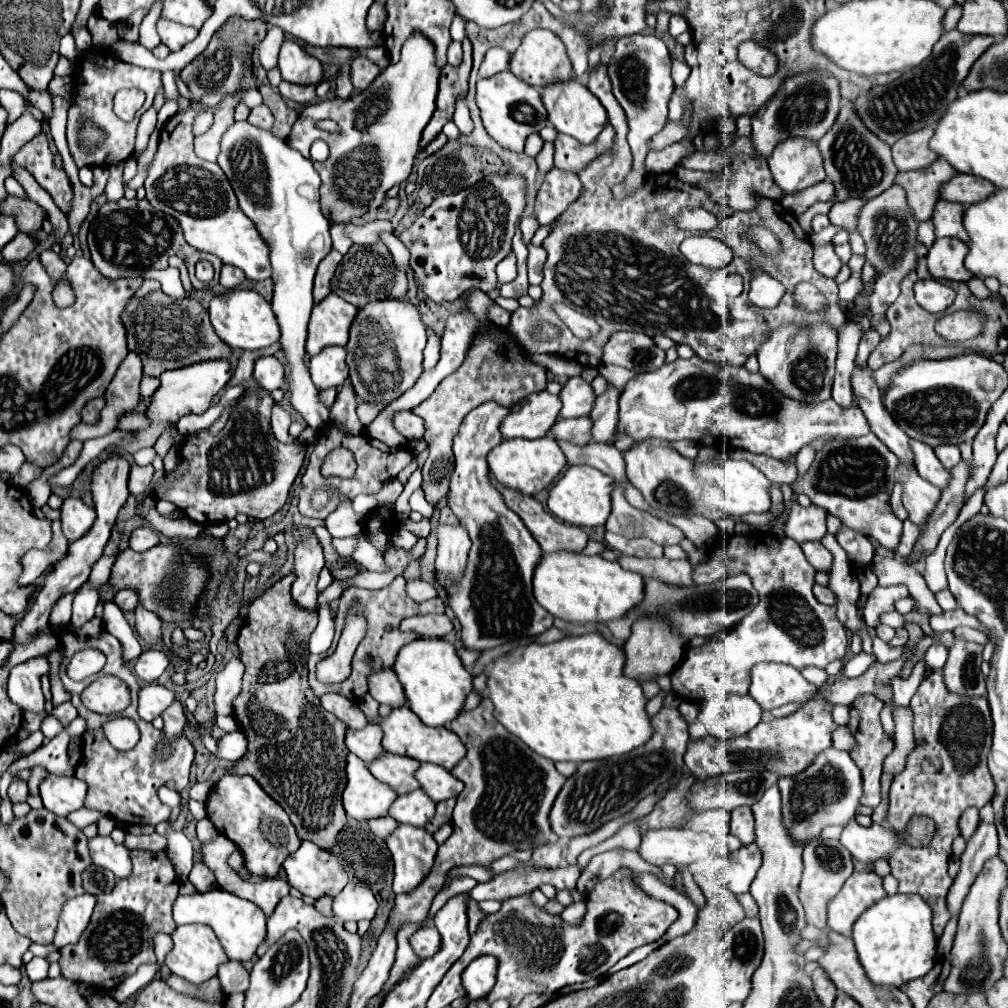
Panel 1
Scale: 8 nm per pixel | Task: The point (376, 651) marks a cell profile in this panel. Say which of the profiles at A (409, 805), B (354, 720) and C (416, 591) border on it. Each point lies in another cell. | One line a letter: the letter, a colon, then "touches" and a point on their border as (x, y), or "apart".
A: apart
B: touches (339, 694)
C: touches (411, 598)

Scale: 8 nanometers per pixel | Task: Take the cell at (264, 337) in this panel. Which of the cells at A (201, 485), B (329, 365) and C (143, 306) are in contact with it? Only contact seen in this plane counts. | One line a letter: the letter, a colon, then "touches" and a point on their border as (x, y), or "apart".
A: touches (259, 349)
B: apart
C: touches (216, 334)

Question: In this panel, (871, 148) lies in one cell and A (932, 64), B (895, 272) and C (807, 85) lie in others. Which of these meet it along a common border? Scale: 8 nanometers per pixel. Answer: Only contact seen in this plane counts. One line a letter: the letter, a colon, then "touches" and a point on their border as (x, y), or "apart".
A: touches (867, 127)
B: touches (879, 194)
C: touches (834, 123)

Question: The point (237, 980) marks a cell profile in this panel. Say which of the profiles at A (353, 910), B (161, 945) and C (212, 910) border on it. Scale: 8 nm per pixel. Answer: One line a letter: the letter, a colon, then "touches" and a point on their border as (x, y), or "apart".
A: apart
B: apart
C: touches (236, 960)

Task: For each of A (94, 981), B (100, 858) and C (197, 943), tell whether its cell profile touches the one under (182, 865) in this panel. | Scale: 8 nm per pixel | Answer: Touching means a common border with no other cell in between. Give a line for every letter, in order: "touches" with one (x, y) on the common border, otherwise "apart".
A: touches (172, 865)
B: apart
C: apart

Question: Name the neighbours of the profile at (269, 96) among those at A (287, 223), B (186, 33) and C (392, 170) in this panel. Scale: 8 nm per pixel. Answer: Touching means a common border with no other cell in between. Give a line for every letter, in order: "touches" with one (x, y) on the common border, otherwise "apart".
A: touches (277, 136)
B: apart
C: touches (292, 126)

